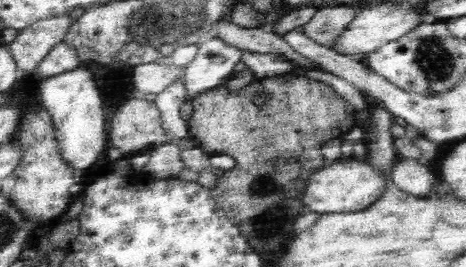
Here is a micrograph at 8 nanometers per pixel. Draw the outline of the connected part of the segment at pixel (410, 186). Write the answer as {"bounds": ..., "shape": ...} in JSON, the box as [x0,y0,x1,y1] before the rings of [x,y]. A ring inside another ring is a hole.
{"bounds":[391,156,440,197],"shape":[[[402,156],[398,157],[391,175],[398,188],[415,197],[428,197],[434,184],[440,183],[434,171],[421,160]]]}

